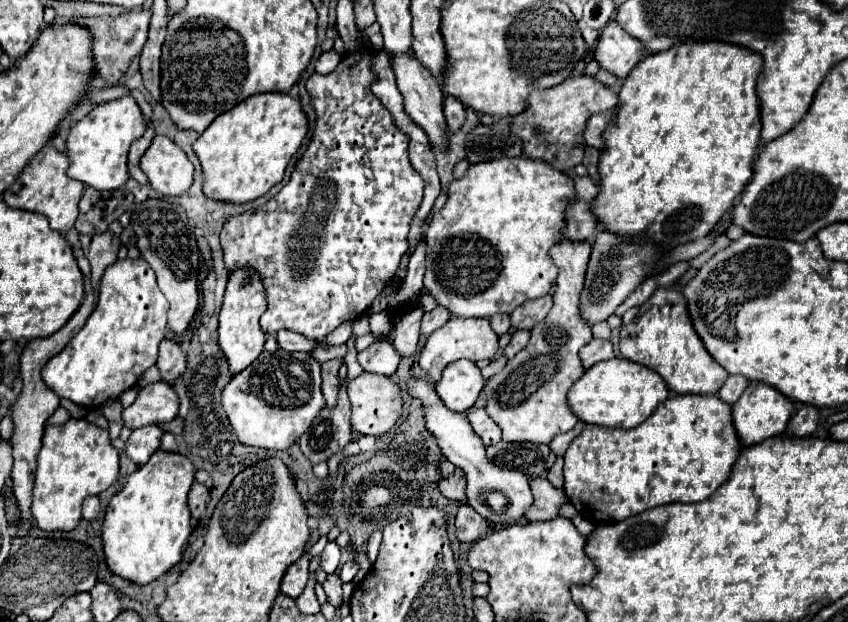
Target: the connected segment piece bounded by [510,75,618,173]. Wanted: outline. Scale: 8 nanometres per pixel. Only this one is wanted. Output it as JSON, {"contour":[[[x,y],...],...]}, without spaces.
{"contour":[[[574,75],[564,83],[544,89],[532,91],[528,97],[528,109],[510,119],[512,133],[516,133],[524,141],[524,155],[532,159],[542,159],[560,171],[572,171],[584,159],[586,141],[584,127],[586,121],[602,111],[618,107],[618,93],[600,83],[592,75]]]}

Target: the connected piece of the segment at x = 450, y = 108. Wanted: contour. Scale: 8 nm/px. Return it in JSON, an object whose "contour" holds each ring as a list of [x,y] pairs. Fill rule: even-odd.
{"contour":[[[446,95],[444,99],[444,115],[450,133],[458,133],[466,121],[466,107],[452,95]]]}

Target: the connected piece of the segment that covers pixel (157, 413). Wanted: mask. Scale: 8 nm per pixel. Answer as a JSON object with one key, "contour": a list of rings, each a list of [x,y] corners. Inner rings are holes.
{"contour":[[[156,381],[138,391],[136,401],[122,411],[126,427],[138,429],[152,423],[172,421],[178,415],[178,395],[172,383]]]}

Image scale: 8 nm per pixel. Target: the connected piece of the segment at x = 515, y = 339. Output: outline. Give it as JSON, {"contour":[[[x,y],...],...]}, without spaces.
{"contour":[[[514,331],[514,333],[512,333],[512,341],[510,341],[508,347],[504,349],[504,355],[506,355],[506,357],[514,357],[516,353],[520,353],[520,351],[526,347],[528,339],[530,339],[530,331]]]}

